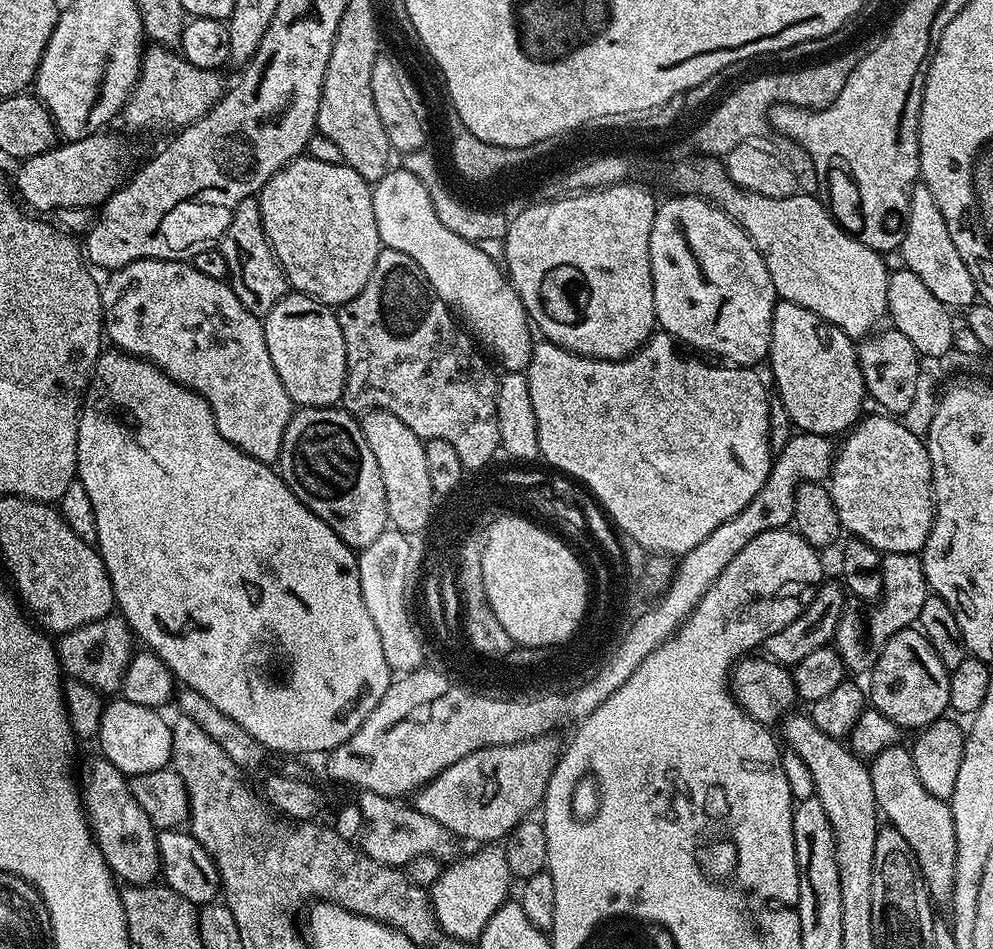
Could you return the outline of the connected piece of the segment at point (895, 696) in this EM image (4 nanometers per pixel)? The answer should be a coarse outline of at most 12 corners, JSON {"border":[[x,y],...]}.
{"border":[[912,626],[871,668],[871,707],[901,730],[949,711],[949,669]]}

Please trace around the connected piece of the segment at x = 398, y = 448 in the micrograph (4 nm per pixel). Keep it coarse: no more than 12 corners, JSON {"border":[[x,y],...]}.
{"border":[[363,413],[391,527],[408,533],[408,472],[424,474],[424,441],[394,414]]}

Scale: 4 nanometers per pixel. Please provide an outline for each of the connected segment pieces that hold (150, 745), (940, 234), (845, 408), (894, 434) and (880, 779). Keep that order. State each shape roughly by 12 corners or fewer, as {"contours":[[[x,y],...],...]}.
{"contours":[[[123,698],[103,705],[104,759],[129,778],[169,767],[171,723]],[[923,182],[908,194],[898,249],[950,310],[977,303],[976,283]],[[789,300],[766,364],[799,431],[836,438],[866,393],[853,337]],[[868,416],[826,483],[849,537],[921,553],[928,445]],[[903,743],[868,764],[879,815],[906,842],[928,895],[954,890],[954,814]]]}

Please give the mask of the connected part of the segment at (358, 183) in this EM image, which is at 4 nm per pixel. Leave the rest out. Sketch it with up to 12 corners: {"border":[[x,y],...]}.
{"border":[[305,155],[258,199],[295,291],[329,306],[382,247],[372,189]]}

